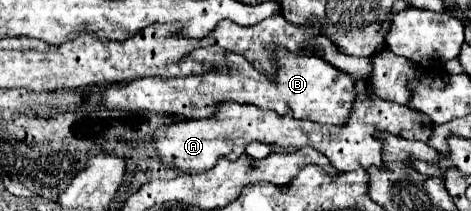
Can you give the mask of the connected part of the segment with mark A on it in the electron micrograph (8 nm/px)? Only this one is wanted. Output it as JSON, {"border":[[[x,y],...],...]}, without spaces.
{"border":[[[324,36],[318,38],[318,46],[320,50],[324,50],[322,58],[326,62],[330,62],[338,70],[344,70],[356,78],[358,98],[356,98],[356,108],[352,110],[348,124],[328,126],[328,124],[316,124],[310,120],[296,120],[290,116],[280,116],[272,110],[262,110],[256,106],[222,104],[212,118],[186,120],[186,122],[176,122],[172,126],[160,128],[152,142],[152,146],[160,152],[160,160],[184,170],[186,174],[198,174],[216,166],[218,158],[228,158],[228,160],[240,158],[250,142],[264,142],[264,144],[276,144],[282,148],[296,148],[296,150],[304,146],[312,146],[314,150],[322,152],[330,160],[330,164],[338,168],[340,172],[352,172],[352,170],[368,168],[368,166],[384,166],[382,142],[378,138],[382,132],[408,138],[408,140],[422,140],[422,142],[426,142],[432,136],[434,122],[424,112],[416,112],[396,102],[376,98],[376,94],[372,92],[372,82],[370,82],[372,80],[370,58],[356,58],[356,56],[346,56],[342,52],[336,52],[332,42]]]}

